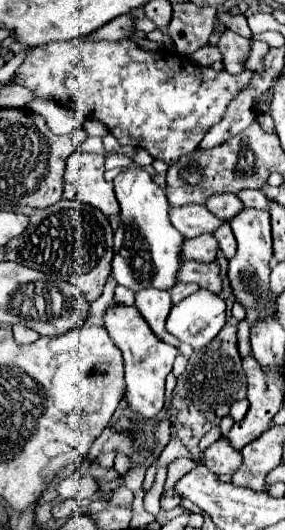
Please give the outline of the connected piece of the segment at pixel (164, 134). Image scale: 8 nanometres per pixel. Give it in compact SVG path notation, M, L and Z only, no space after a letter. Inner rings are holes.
M130 39L108 43L108 41L54 41L52 45L42 45L32 49L26 61L16 71L18 83L32 89L38 97L52 99L62 107L68 107L82 117L94 117L102 121L120 145L132 145L146 149L154 159L162 159L166 165L174 165L180 157L192 153L202 141L204 133L224 117L228 103L248 81L252 81L254 71L242 71L240 75L230 75L226 71L214 71L212 67L200 67L190 57L174 51L146 51L140 49Z

